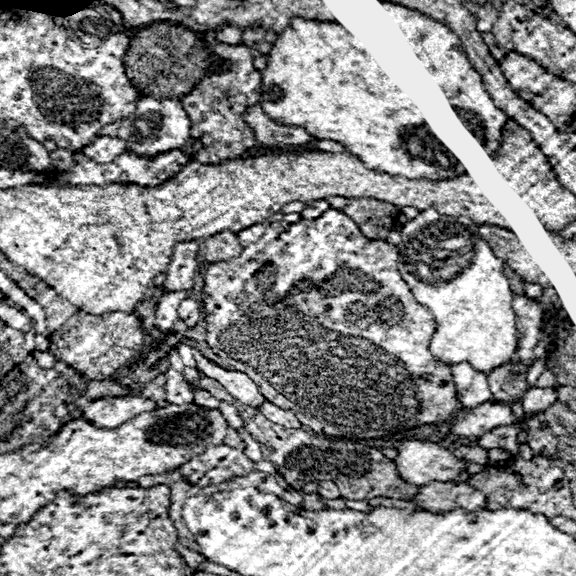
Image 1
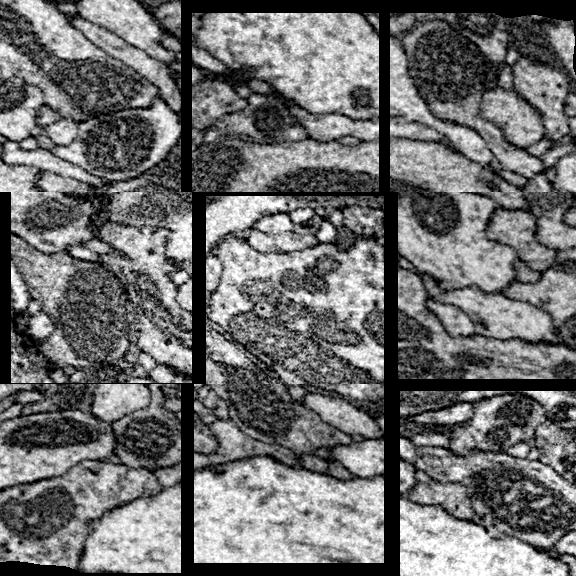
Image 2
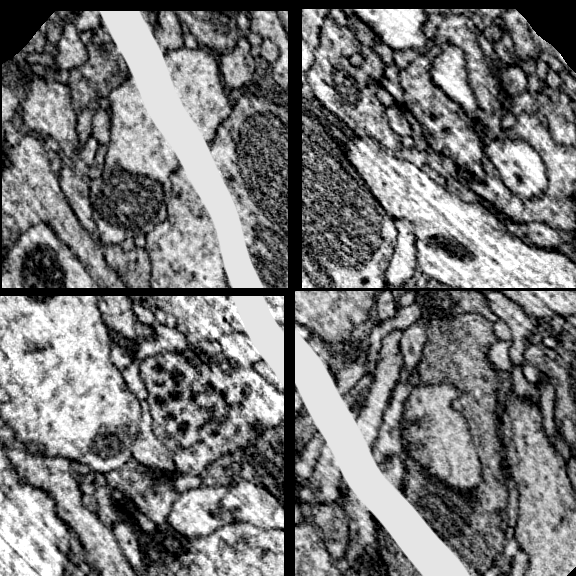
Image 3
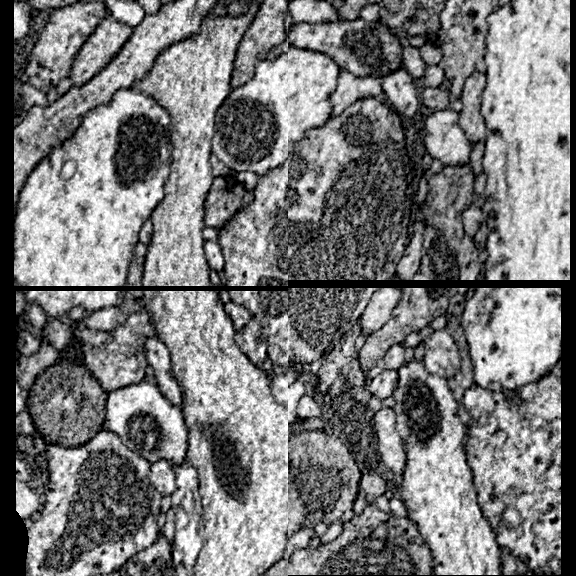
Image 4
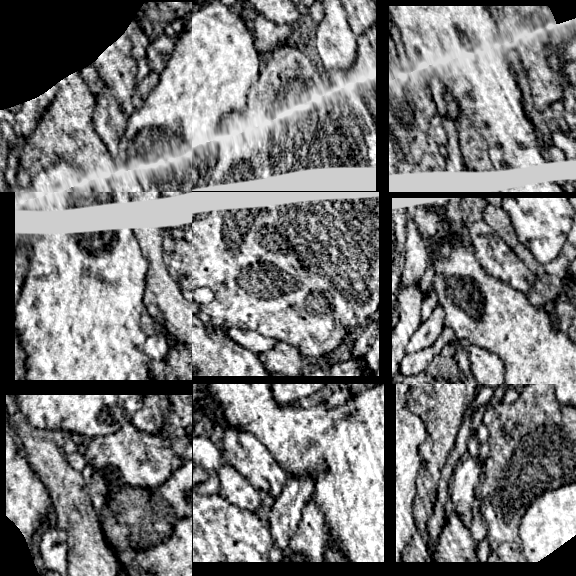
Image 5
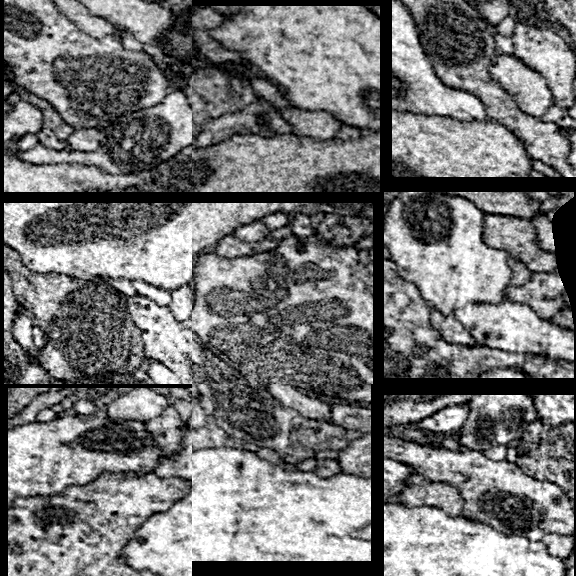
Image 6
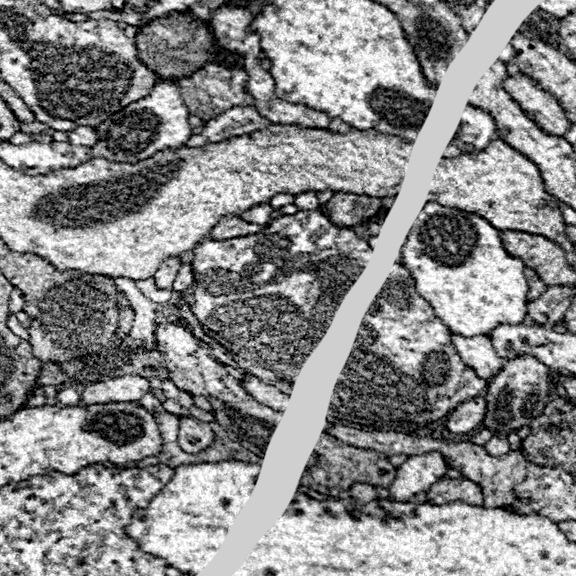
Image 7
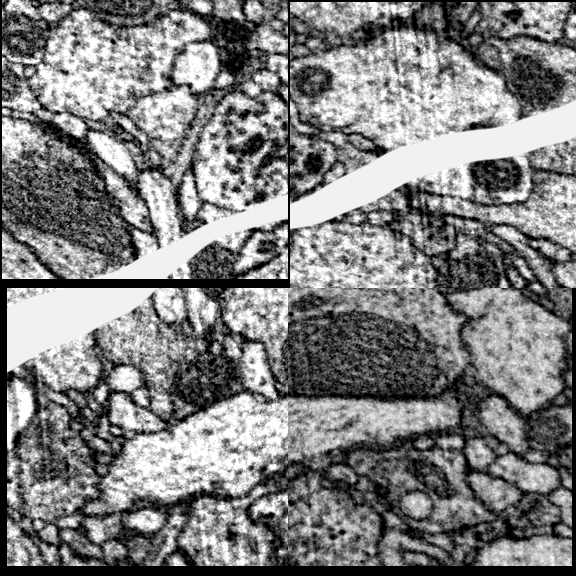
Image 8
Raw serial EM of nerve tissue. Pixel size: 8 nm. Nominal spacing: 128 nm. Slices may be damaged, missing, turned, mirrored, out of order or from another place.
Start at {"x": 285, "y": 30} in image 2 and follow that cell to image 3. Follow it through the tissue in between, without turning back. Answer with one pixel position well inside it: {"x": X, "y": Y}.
{"x": 48, "y": 353}

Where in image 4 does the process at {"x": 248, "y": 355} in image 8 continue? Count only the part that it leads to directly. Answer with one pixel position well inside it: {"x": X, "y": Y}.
{"x": 409, "y": 263}

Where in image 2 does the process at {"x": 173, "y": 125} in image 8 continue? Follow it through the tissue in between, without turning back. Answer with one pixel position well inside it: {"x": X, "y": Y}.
{"x": 62, "y": 132}

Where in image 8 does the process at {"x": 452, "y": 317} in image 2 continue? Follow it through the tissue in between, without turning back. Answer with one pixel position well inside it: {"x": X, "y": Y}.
{"x": 501, "y": 421}

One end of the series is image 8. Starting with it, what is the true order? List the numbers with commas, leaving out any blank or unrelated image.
8, 3, 5, 1, 4, 7, 6, 2

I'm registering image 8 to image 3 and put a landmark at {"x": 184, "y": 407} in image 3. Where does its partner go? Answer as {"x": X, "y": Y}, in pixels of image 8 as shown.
{"x": 268, "y": 137}

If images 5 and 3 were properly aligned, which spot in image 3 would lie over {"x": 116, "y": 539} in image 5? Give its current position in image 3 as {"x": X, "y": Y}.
{"x": 152, "y": 572}

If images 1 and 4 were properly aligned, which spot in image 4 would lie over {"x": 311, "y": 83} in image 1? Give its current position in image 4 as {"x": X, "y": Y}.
{"x": 85, "y": 251}

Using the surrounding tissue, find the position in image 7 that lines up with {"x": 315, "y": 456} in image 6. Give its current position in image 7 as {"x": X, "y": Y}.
{"x": 349, "y": 483}

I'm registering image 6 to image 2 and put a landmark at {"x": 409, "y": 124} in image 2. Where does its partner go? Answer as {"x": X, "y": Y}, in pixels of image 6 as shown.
{"x": 412, "y": 97}

